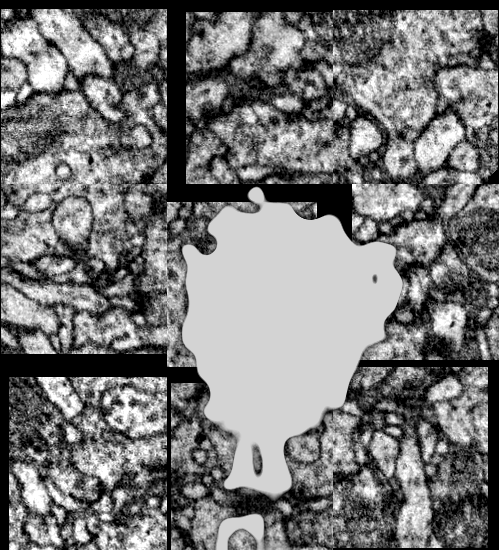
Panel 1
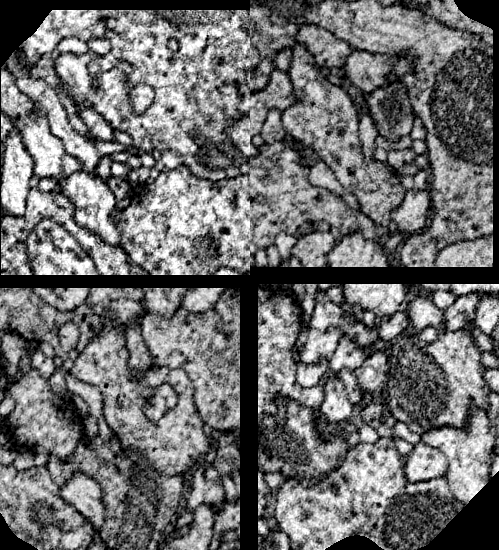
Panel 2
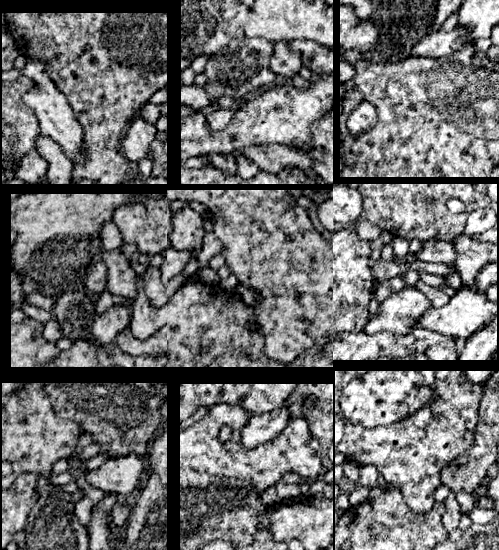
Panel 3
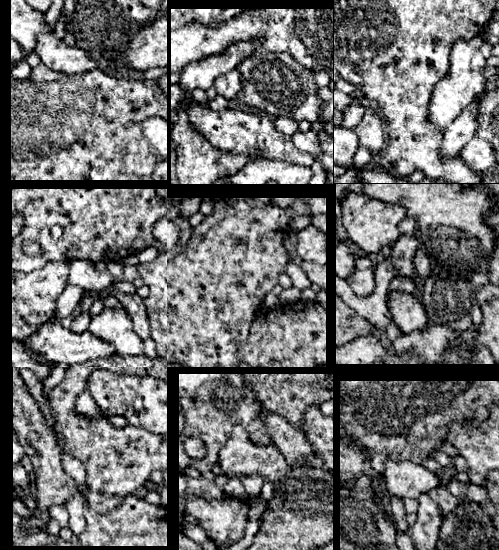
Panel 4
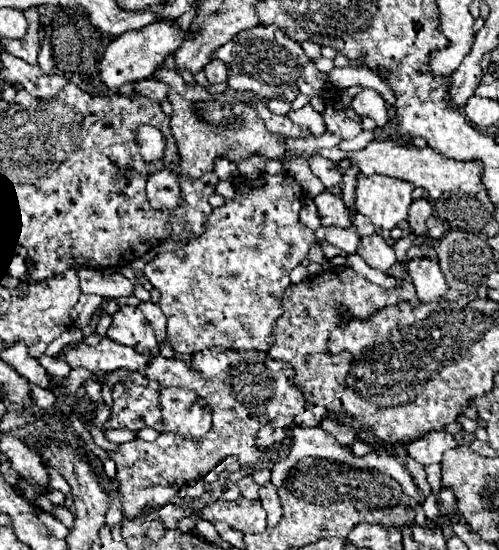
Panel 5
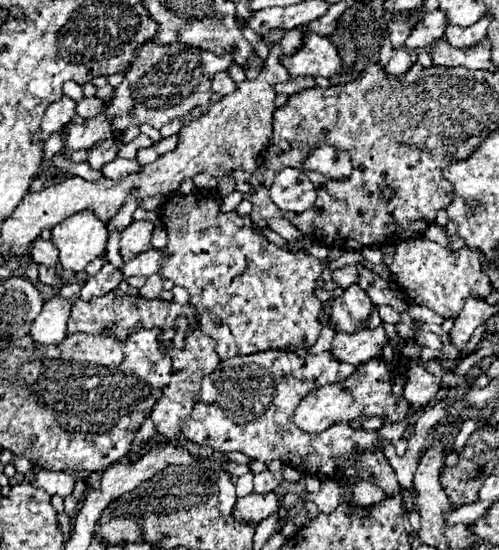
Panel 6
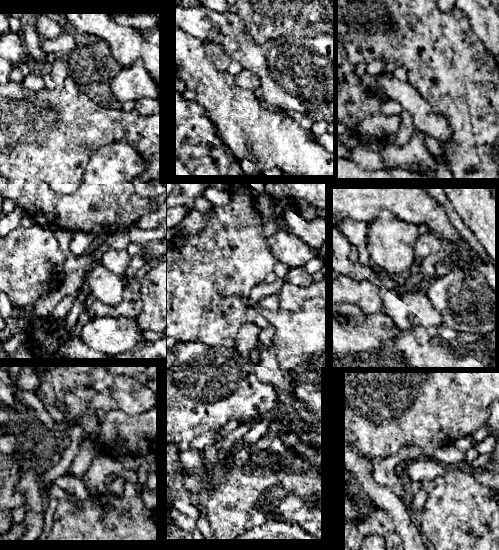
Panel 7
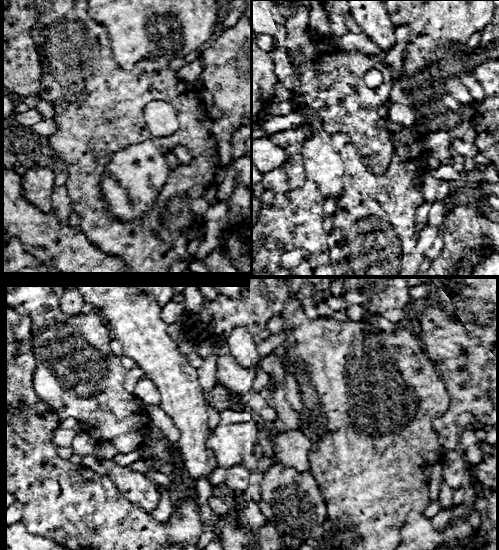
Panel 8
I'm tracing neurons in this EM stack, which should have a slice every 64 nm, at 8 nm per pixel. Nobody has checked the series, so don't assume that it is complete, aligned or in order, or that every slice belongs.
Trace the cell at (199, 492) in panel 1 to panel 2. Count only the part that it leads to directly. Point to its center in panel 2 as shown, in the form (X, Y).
(45, 367)

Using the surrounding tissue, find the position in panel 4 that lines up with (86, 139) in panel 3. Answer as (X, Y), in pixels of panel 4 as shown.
(417, 128)

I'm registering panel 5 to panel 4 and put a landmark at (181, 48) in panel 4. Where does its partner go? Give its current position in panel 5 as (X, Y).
(164, 41)

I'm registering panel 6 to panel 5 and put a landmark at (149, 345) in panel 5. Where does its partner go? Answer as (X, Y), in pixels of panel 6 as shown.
(339, 335)

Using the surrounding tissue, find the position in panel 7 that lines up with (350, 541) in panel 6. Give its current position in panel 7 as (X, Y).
(109, 526)

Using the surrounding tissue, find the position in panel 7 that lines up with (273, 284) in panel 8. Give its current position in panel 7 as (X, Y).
(226, 290)

